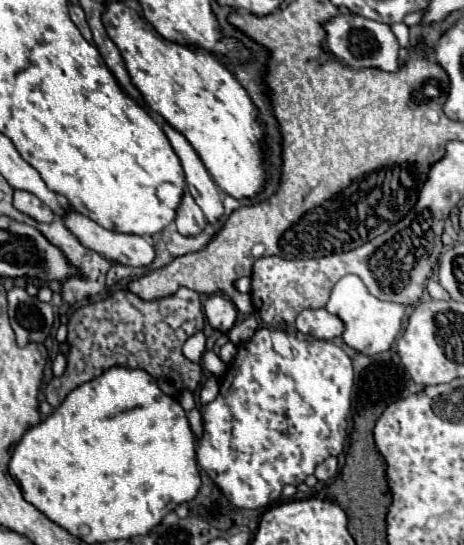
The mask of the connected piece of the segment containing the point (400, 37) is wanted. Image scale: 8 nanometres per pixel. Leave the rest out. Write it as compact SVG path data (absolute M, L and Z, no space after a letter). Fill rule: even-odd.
M395 23L390 25L391 30L395 33L397 40L399 41L399 57L402 63L405 63L408 55L409 47L409 28L402 23Z

